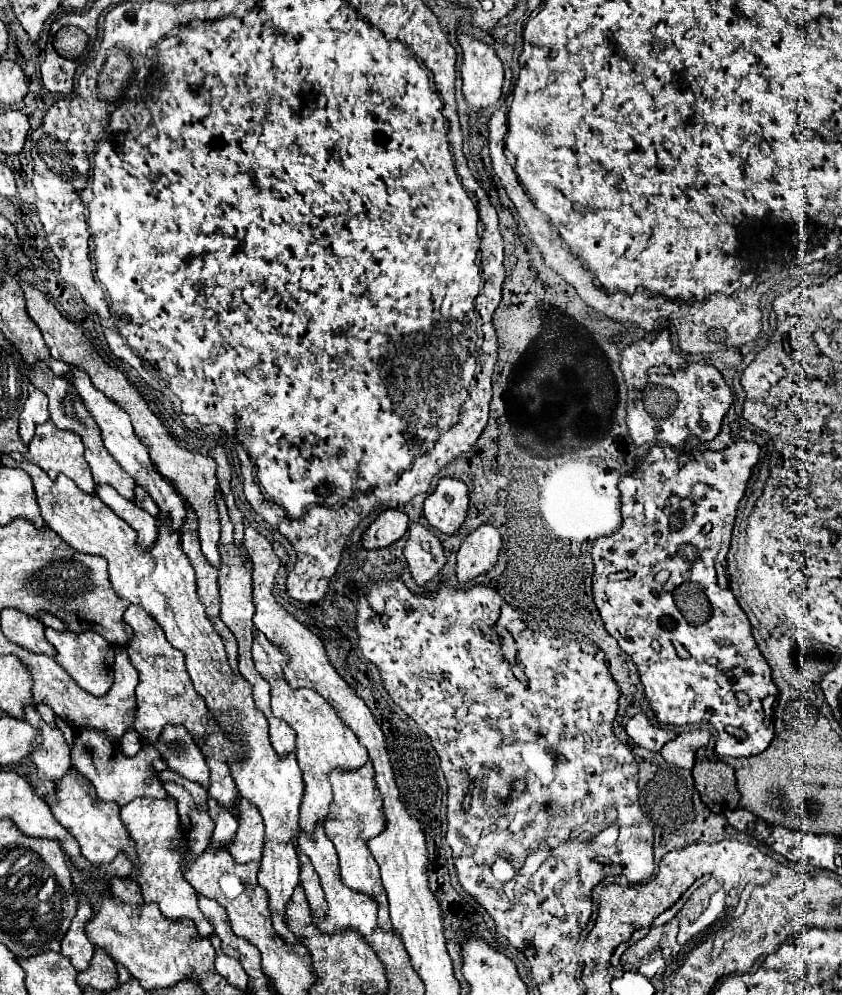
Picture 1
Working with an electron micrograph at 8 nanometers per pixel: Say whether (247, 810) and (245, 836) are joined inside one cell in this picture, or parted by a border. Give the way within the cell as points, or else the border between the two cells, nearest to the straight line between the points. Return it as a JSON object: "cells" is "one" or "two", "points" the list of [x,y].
{"cells":"one","points":[[244,824]]}

